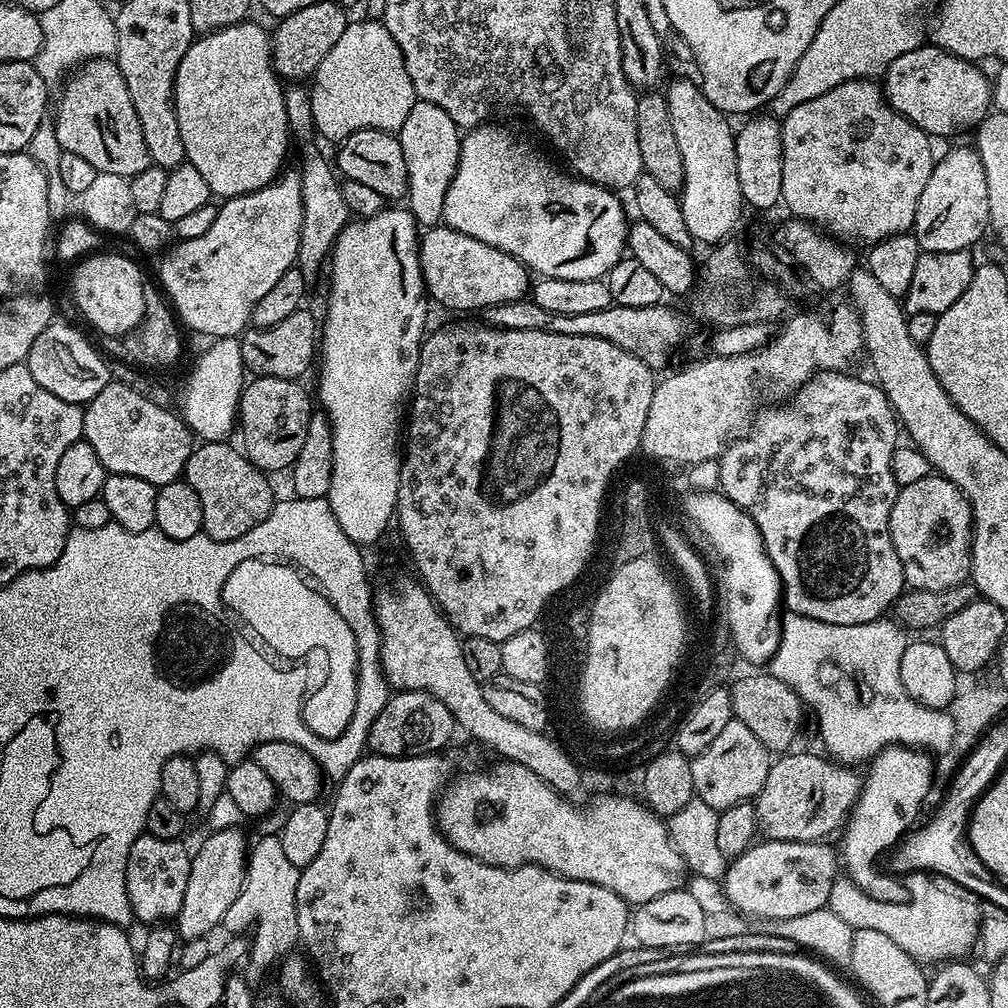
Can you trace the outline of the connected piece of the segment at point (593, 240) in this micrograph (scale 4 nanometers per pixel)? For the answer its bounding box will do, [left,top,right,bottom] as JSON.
[443,122,630,282]

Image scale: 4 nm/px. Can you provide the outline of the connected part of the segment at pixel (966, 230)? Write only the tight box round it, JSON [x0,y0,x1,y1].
[914,147,990,252]

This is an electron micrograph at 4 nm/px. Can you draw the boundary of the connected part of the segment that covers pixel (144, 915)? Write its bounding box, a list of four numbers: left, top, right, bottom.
[126,834,192,926]

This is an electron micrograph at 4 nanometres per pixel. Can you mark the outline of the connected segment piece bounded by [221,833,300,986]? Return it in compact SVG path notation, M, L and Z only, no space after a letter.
M275 833L262 837L249 849L248 868L245 872L243 890L238 898L230 904L223 915L221 927L235 936L243 933L250 922L259 918L260 929L251 937L247 963L252 963L242 972L245 980L252 986L257 986L264 980L264 974L272 963L286 956L297 947L300 938L297 920L297 888L300 869L280 849L280 838Z

